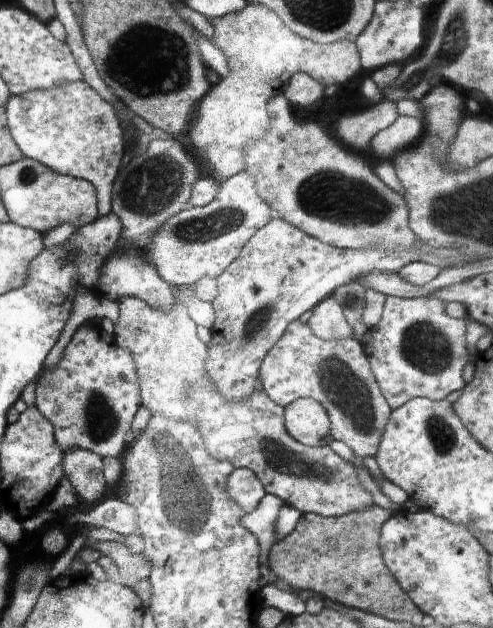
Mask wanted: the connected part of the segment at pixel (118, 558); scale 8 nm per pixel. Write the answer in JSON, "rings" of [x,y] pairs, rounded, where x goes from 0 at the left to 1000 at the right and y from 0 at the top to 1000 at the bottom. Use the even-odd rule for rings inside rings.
{"rings":[[[211,861],[195,869],[237,898],[243,927],[256,935],[268,936],[306,912],[306,895],[290,887],[290,881],[270,884],[254,865]]]}

